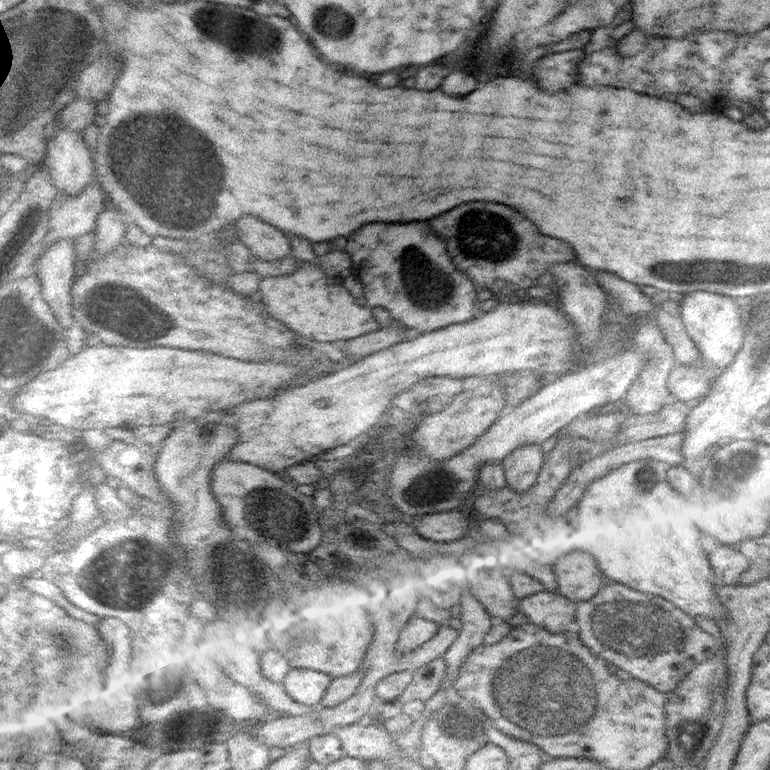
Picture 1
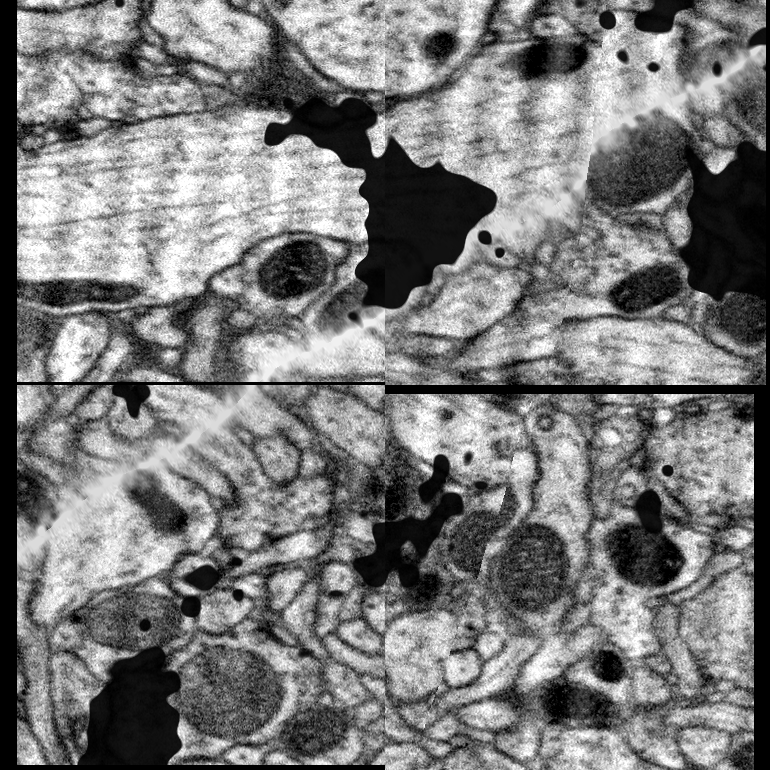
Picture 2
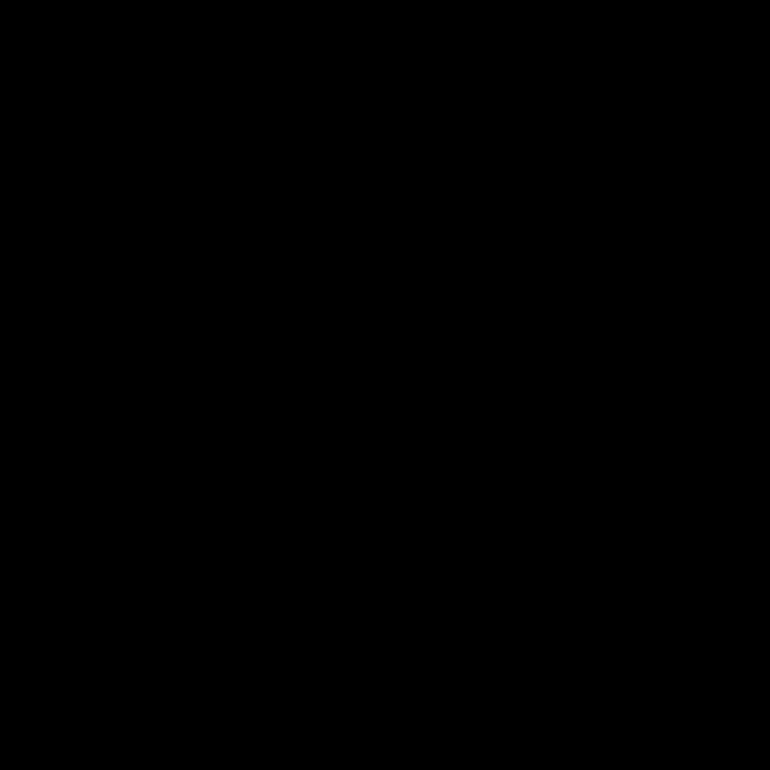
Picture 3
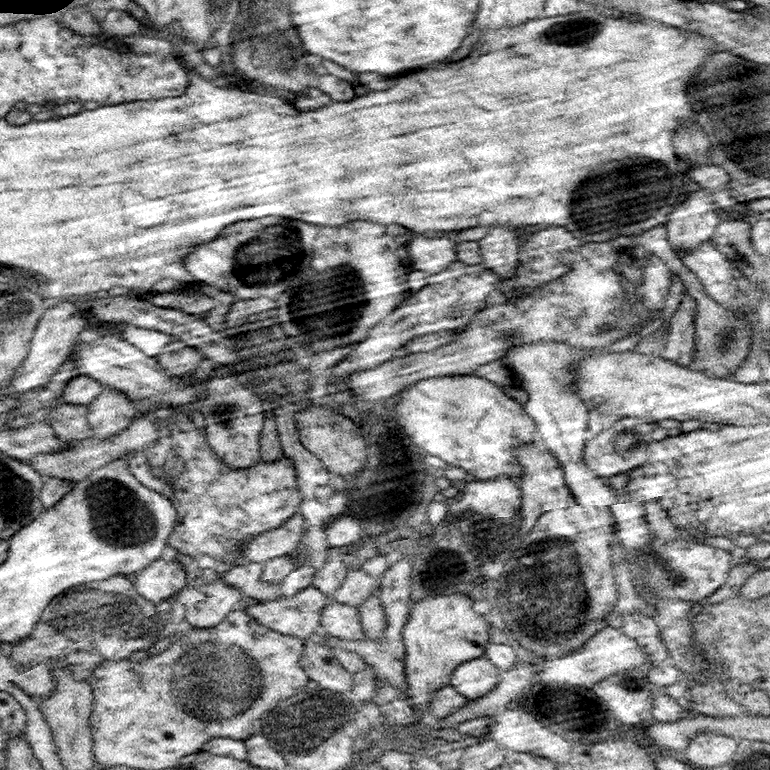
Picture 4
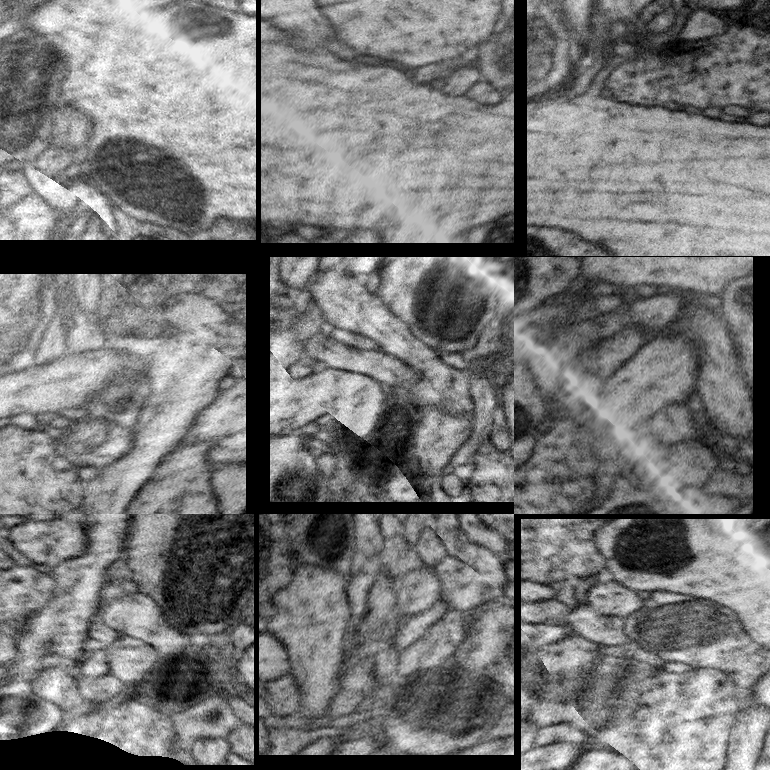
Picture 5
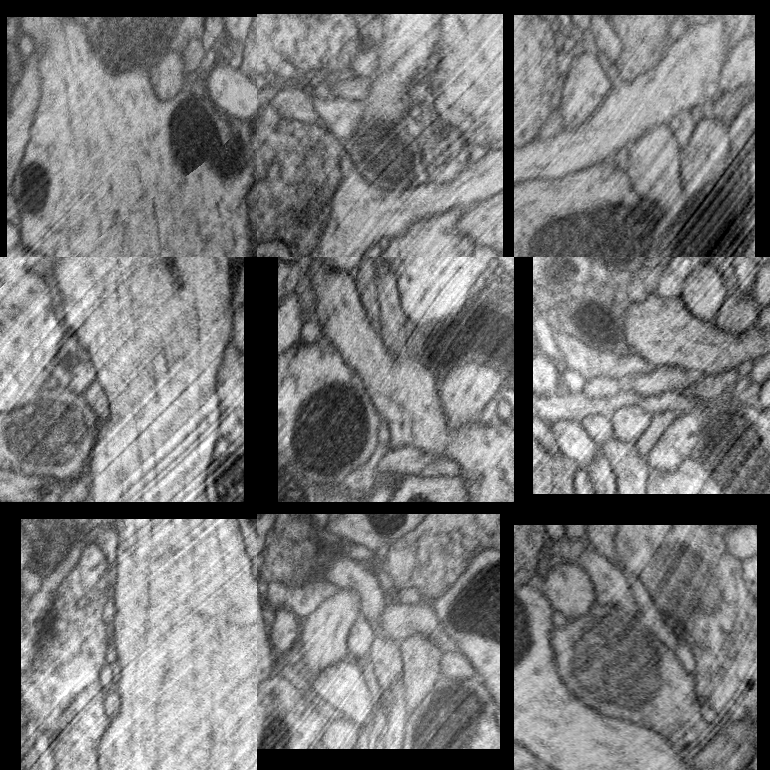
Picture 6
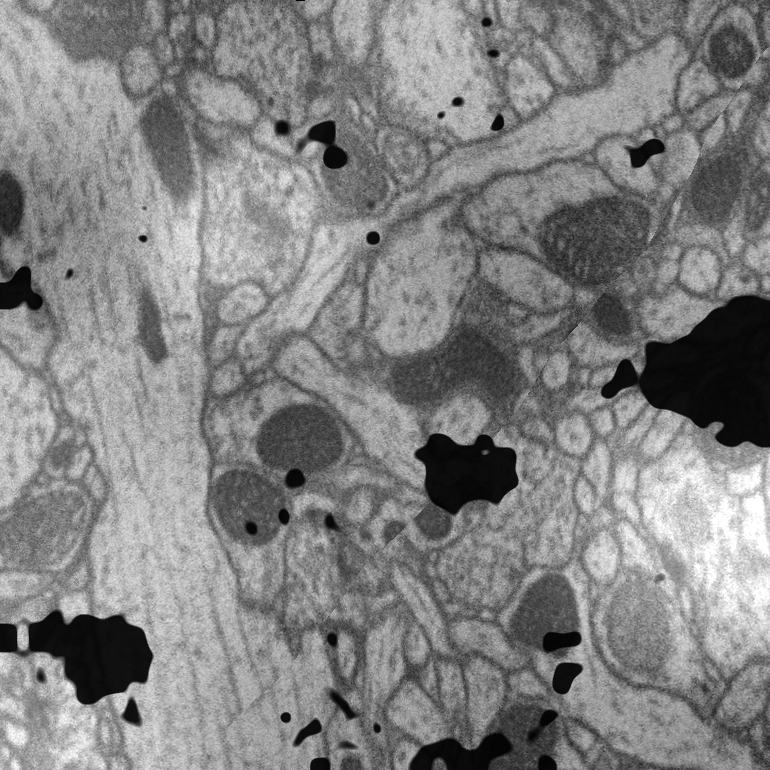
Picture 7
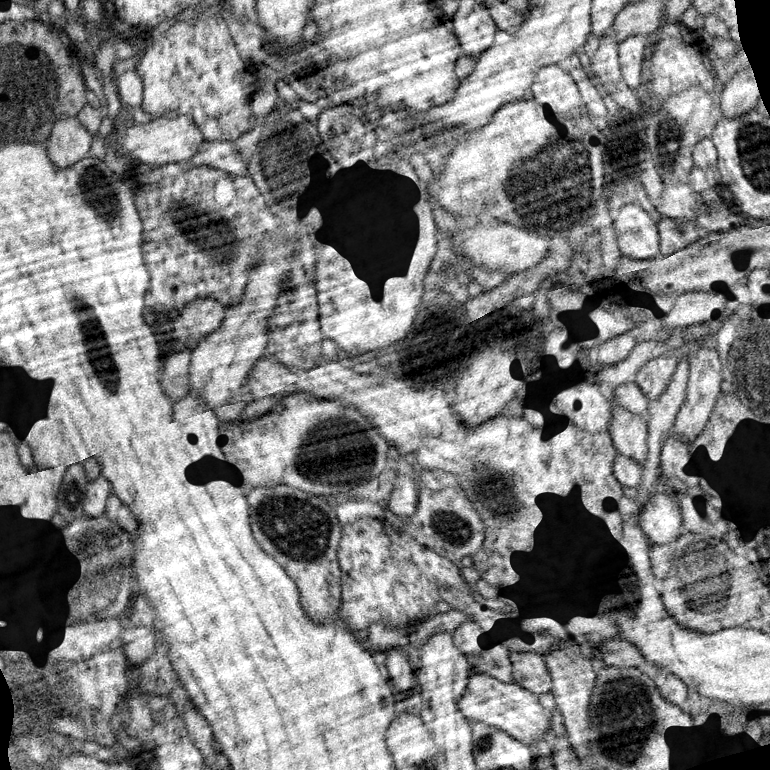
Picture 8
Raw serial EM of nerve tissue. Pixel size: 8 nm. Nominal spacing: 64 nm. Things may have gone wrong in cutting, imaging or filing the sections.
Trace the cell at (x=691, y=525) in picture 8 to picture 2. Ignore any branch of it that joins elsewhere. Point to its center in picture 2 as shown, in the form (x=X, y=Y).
(x=222, y=609)

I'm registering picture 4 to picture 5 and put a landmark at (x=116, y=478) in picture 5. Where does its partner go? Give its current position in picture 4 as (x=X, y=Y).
(x=594, y=488)

